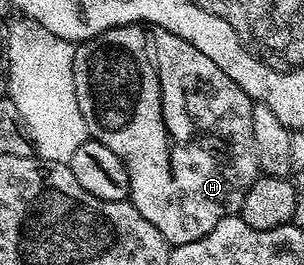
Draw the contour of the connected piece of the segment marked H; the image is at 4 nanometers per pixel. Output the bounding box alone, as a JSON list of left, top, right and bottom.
[74,23,260,246]

